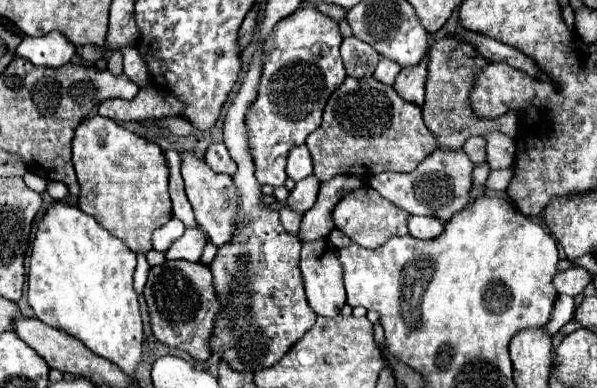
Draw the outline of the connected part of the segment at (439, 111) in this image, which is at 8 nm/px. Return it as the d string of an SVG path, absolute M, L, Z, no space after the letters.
M443 37L431 45L429 65L427 65L427 83L425 83L425 107L422 108L422 115L425 125L437 135L439 147L461 149L469 135L483 137L491 129L497 129L509 137L517 135L517 123L519 123L517 111L509 111L503 117L483 121L483 119L477 119L471 107L467 105L467 95L469 95L469 89L473 87L473 77L483 63L485 59L475 51L473 45L465 41Z

